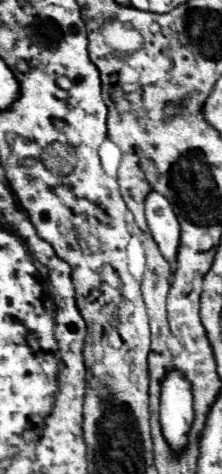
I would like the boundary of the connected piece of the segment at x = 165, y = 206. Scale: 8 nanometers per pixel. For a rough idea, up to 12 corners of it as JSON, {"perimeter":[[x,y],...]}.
{"perimeter":[[157,191],[145,197],[145,217],[163,257],[175,261],[179,223]]}

